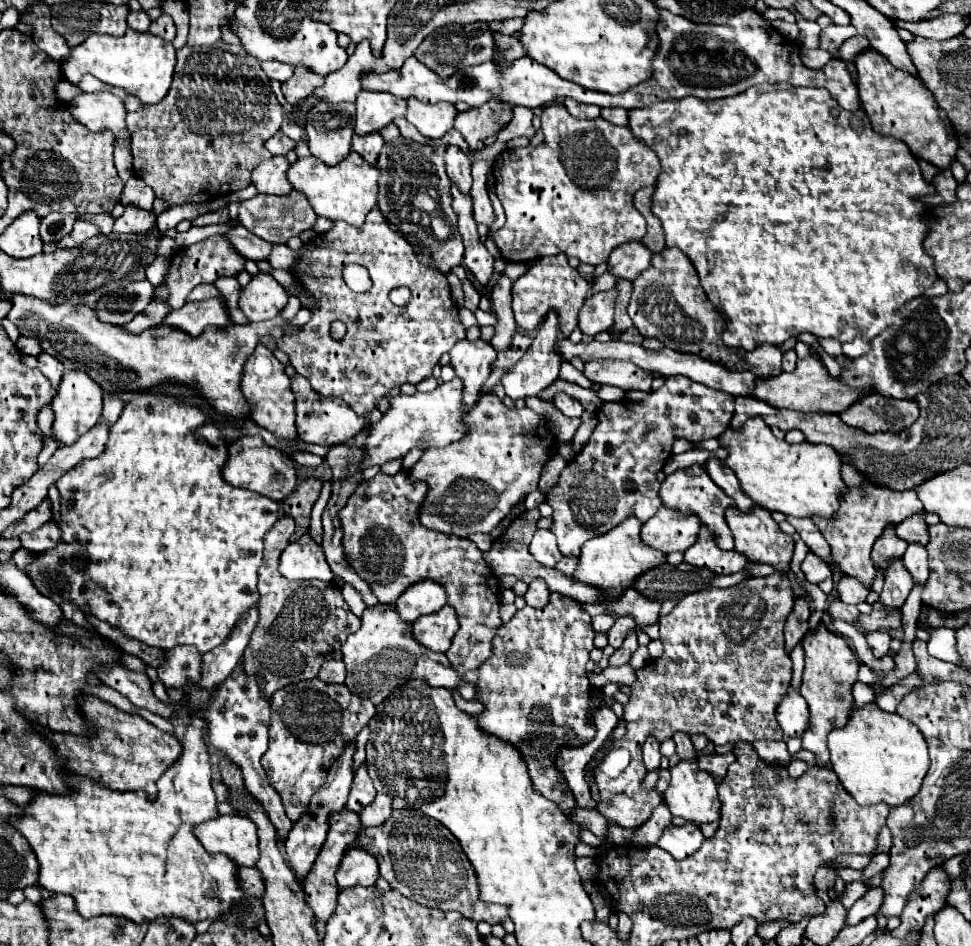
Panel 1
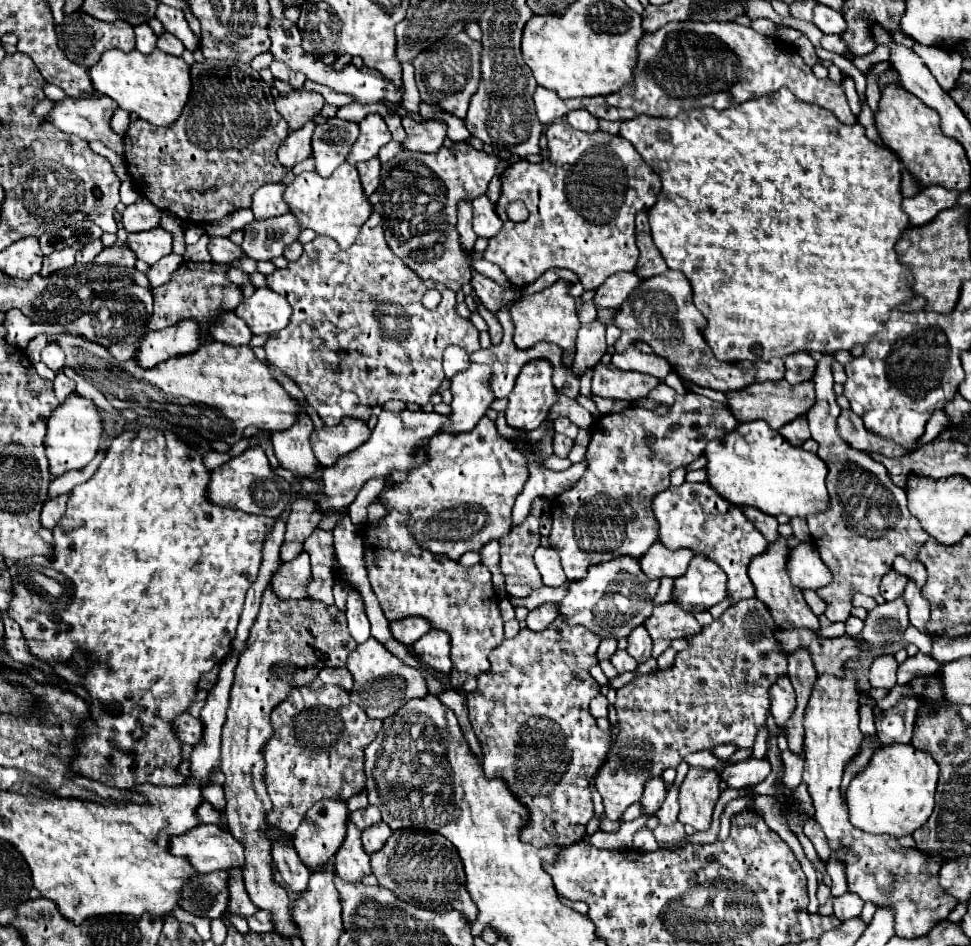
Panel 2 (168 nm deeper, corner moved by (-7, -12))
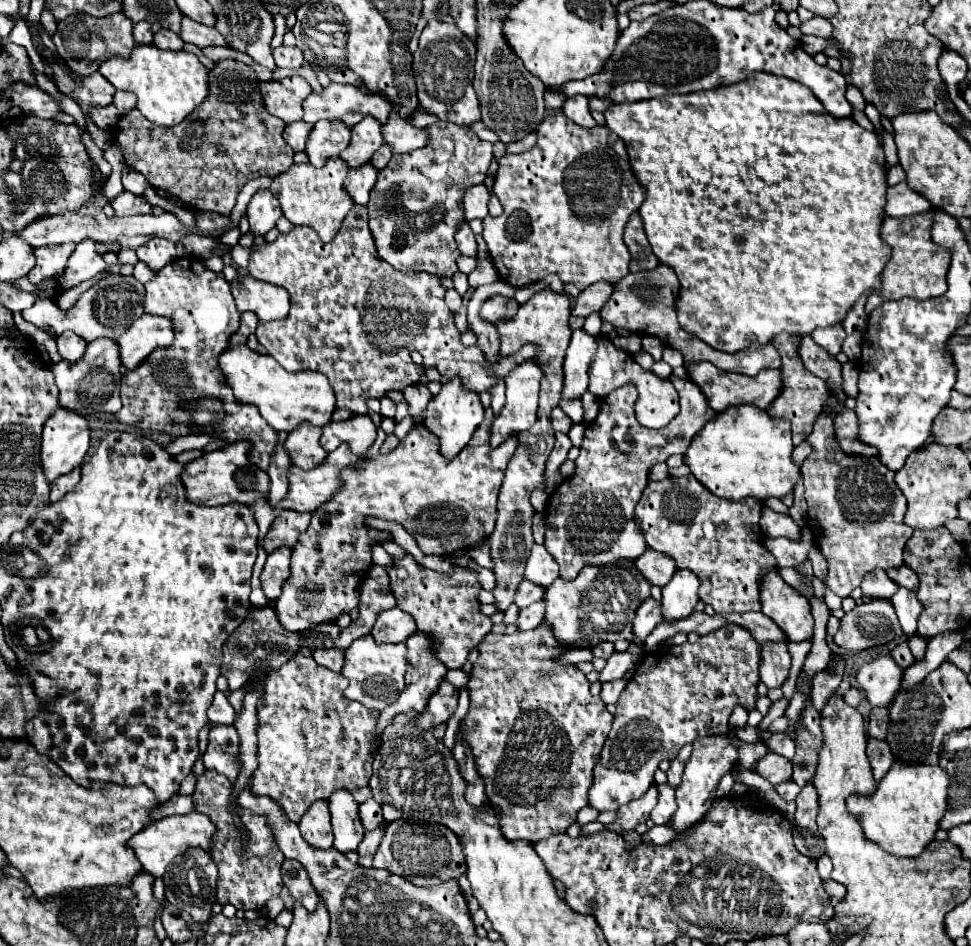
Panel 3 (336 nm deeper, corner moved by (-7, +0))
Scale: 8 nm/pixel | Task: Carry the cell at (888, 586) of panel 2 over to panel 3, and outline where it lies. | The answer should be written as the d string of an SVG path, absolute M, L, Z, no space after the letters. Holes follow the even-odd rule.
M874 569L864 575L862 591L864 591L864 595L870 595L870 597L890 599L890 595L894 595L894 591L898 591L898 585L886 575L884 569Z

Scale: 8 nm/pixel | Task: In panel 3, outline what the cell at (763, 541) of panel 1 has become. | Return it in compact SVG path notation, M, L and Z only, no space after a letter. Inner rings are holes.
M776 567L764 573L760 583L760 603L762 613L778 623L788 641L804 641L812 637L814 617L810 603L784 583Z

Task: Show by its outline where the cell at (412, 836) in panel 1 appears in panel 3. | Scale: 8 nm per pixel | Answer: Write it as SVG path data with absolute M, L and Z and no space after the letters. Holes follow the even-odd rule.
M400 819L388 823L384 841L380 843L372 867L378 869L388 869L396 875L408 877L414 885L424 885L424 887L434 887L436 881L448 881L448 879L458 879L460 875L466 873L466 863L462 855L462 847L458 847L458 837L434 823L422 823L422 821L412 821L412 819Z

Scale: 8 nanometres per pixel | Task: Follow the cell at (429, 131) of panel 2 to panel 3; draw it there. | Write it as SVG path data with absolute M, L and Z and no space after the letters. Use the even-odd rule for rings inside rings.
M396 111L390 113L390 121L382 127L384 141L390 143L394 153L406 153L420 149L428 143L426 129L420 129L412 123L412 119L402 119Z

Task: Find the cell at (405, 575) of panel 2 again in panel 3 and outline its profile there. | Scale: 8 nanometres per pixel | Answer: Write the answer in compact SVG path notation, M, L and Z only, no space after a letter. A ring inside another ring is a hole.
M410 553L402 559L394 559L394 565L384 567L390 577L390 591L396 597L396 607L410 613L416 619L418 631L428 633L438 649L438 659L448 669L462 669L468 653L492 631L492 619L480 611L480 581L478 573L460 565L454 565L452 573L438 573L422 567Z

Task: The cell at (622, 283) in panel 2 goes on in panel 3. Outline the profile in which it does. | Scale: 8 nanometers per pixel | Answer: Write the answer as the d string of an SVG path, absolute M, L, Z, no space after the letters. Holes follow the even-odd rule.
M598 281L598 283L586 287L580 293L580 297L576 297L572 313L574 315L590 315L594 311L600 311L606 305L606 301L610 299L612 291L614 291L614 283L610 283L610 281Z

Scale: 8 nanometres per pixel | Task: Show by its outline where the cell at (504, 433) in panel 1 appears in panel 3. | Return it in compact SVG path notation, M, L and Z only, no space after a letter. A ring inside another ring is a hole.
M484 419L474 431L470 443L452 459L440 453L436 435L424 427L414 425L410 433L390 455L378 455L362 463L362 471L346 471L346 487L312 513L308 529L298 537L294 545L290 579L284 583L282 595L276 599L276 615L284 629L304 631L314 623L336 621L346 611L350 613L358 605L356 585L340 583L342 579L362 579L370 569L370 543L384 541L390 535L384 531L372 531L364 525L368 515L398 521L416 539L418 547L426 555L452 555L454 551L468 549L494 531L498 515L498 494L510 457L518 449L518 439L508 437L496 449L490 447L490 421ZM472 511L488 515L490 523L476 529L476 517L464 517Z

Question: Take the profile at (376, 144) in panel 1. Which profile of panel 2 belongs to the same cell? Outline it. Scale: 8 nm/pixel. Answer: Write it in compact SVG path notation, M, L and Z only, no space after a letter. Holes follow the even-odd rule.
M374 157L374 159L366 161L366 163L358 163L356 169L360 173L364 193L370 197L374 193L374 189L378 187L378 183L380 183L380 161Z

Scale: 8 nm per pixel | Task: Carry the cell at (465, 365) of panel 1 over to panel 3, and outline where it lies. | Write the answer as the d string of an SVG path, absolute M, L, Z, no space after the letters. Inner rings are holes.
M452 377L448 383L444 383L442 391L428 405L424 425L430 427L438 435L440 451L442 451L442 455L446 455L450 459L470 441L474 429L478 427L478 423L482 419L484 419L484 407L482 407L482 403L478 399L478 393L476 391L468 391L462 385L460 377Z

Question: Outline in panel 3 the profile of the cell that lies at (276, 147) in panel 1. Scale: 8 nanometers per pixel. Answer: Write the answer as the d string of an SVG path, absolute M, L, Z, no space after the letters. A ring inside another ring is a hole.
M306 121L288 123L288 125L284 127L284 141L286 141L294 151L304 151L310 131L312 131L312 125L306 123Z

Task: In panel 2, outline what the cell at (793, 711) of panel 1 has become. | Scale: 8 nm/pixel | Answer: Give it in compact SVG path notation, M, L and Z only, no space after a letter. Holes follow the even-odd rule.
M782 675L782 679L778 679L770 687L770 701L772 701L770 711L776 719L776 723L784 727L796 709L796 695L794 695L794 687L792 687L788 675Z

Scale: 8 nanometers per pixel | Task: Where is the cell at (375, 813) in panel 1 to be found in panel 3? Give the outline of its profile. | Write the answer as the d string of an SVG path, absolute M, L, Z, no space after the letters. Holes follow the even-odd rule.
M378 825L374 831L366 831L364 839L358 847L358 855L360 855L360 865L362 867L372 867L372 855L376 853L380 841L384 839L384 825Z

